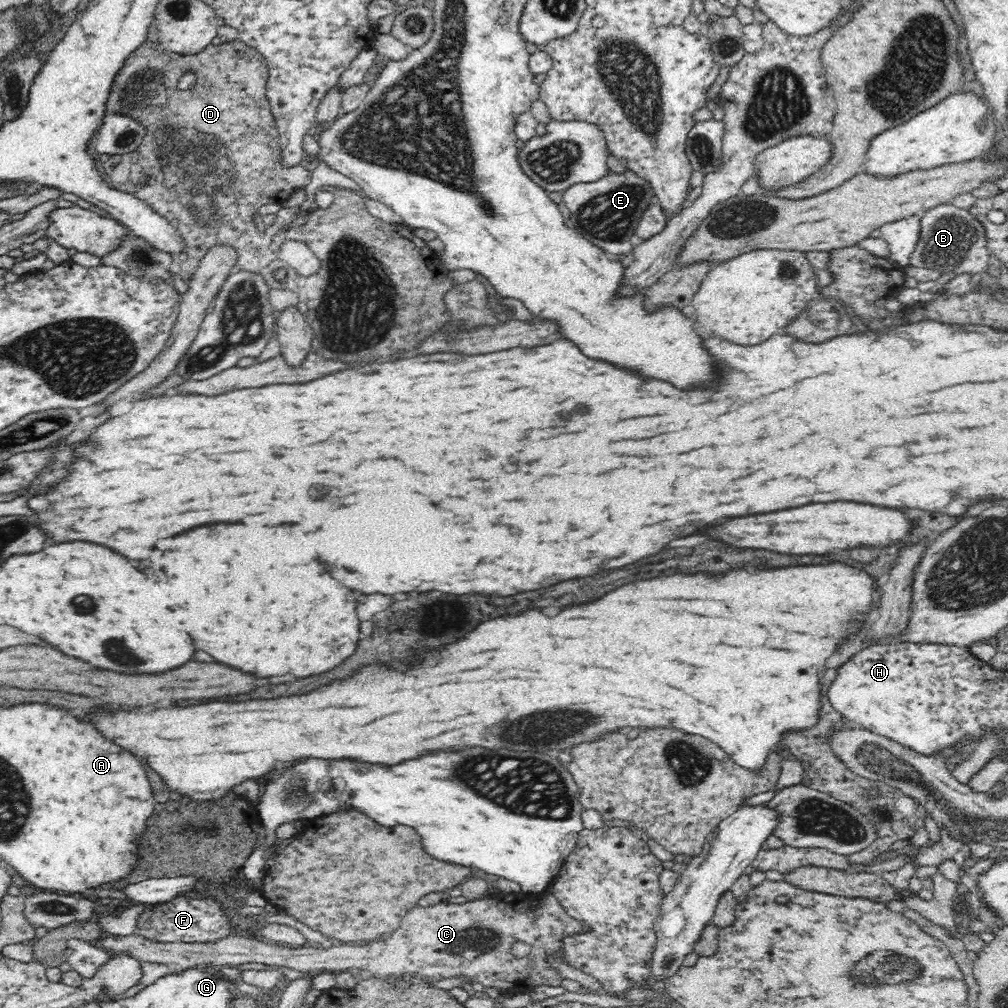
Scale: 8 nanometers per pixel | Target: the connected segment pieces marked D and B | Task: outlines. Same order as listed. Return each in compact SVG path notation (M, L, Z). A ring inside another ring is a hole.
M152 24L149 28L148 40L130 54L129 58L126 60L124 68L116 74L107 101L107 112L130 115L138 119L138 121L146 127L144 141L142 141L142 144L138 146L134 152L113 154L104 157L102 166L104 167L104 172L106 172L108 178L110 178L112 189L141 198L160 214L160 216L169 220L169 223L174 226L174 228L178 229L180 236L183 238L183 249L179 253L171 254L171 273L180 276L182 280L188 282L188 280L192 279L192 276L196 275L202 258L212 246L216 246L216 244L228 244L229 246L236 248L236 242L246 242L246 248L248 248L248 244L256 242L256 236L252 236L252 238L250 238L250 236L246 236L246 238L240 238L240 236L220 236L220 226L222 226L222 224L230 224L232 220L240 220L240 222L246 222L246 224L254 223L254 218L258 218L258 211L262 210L262 206L285 201L291 194L294 194L294 191L298 190L300 187L305 187L311 181L311 173L306 171L301 164L294 166L294 168L284 168L280 164L279 150L281 149L281 146L279 132L275 127L275 118L271 113L271 104L267 97L266 90L269 70L267 69L262 54L259 54L256 49L244 44L244 42L240 41L238 38L235 41L221 43L220 45L212 45L212 43L210 43L201 51L194 54L167 52L161 46L157 32L158 29L154 30L154 24ZM187 70L194 70L194 72L196 72L196 82L194 83L194 86L182 90L178 88L177 80L179 79L179 76ZM254 178L256 178L256 186L258 186L256 192L242 192L242 184L250 184L250 182L254 182Z
M947 202L922 214L921 234L912 253L910 266L938 270L941 274L952 271L972 276L985 271L990 261L985 230L968 209L958 208Z

